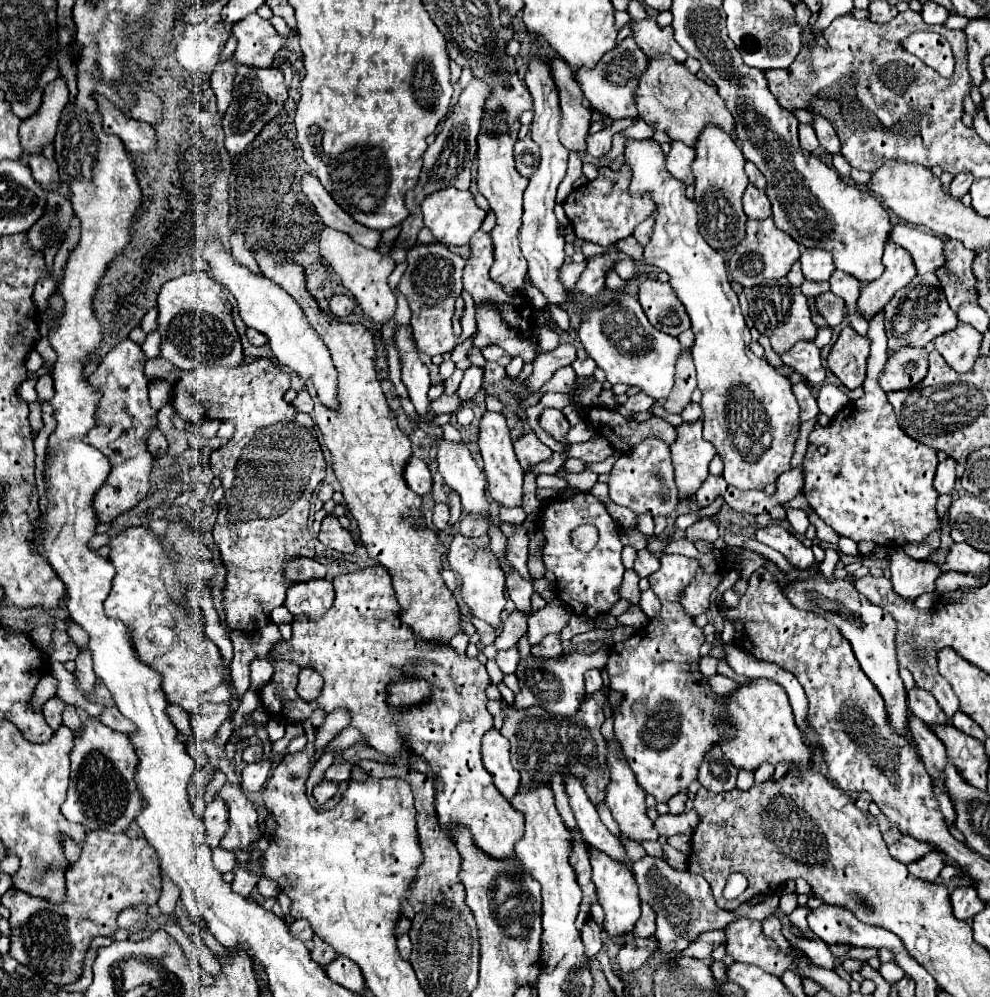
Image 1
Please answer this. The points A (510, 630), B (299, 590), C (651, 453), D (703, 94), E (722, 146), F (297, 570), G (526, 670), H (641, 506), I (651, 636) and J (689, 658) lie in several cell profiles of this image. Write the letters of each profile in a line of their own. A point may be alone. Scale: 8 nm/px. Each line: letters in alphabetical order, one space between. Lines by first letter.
A
B
C H
D
E
F
G
I J

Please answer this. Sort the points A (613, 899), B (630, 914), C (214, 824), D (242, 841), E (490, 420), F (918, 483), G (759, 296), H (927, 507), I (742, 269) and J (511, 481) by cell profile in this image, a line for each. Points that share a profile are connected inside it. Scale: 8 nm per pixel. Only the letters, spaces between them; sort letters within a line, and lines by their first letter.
A B
C
D
E J
F H
G
I

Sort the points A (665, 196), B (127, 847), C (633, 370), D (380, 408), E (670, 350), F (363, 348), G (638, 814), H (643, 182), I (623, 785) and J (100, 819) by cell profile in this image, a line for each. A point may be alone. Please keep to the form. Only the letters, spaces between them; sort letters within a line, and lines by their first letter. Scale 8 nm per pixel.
A H
B
C E
D F
G I
J

